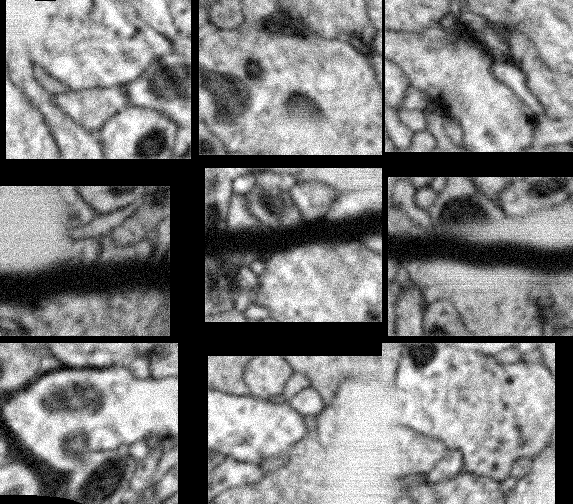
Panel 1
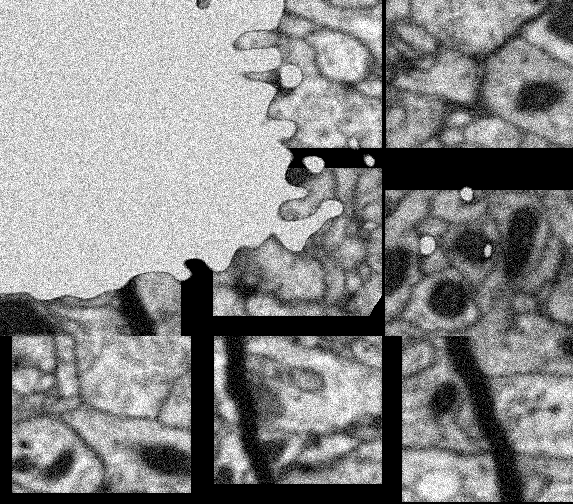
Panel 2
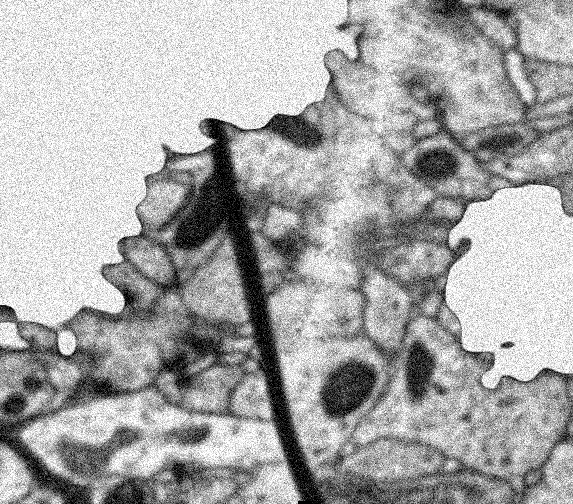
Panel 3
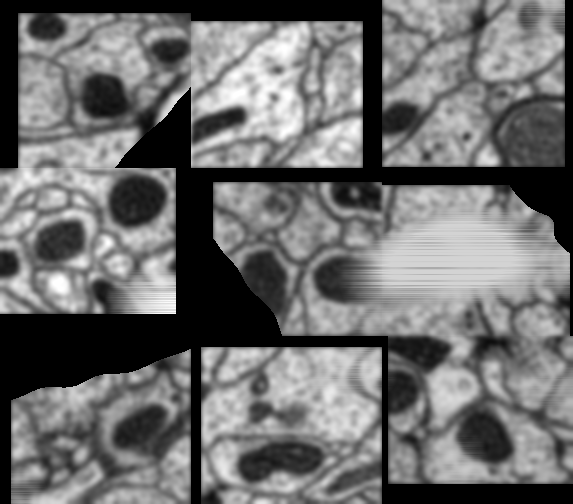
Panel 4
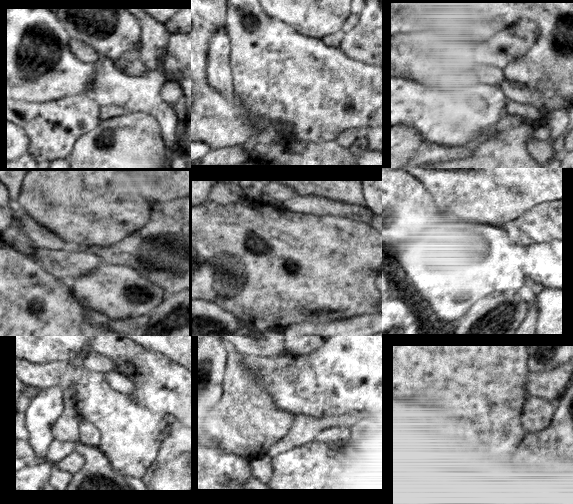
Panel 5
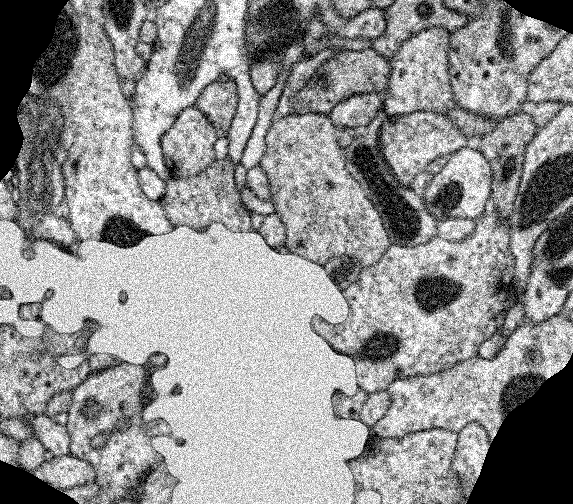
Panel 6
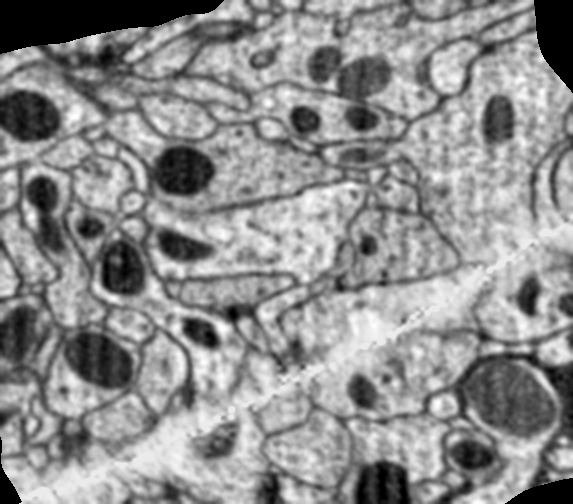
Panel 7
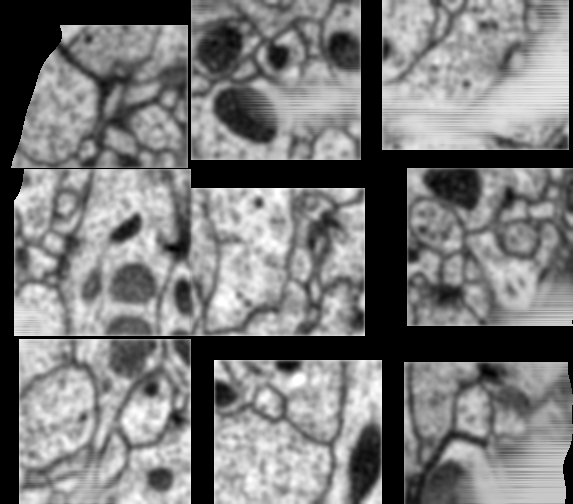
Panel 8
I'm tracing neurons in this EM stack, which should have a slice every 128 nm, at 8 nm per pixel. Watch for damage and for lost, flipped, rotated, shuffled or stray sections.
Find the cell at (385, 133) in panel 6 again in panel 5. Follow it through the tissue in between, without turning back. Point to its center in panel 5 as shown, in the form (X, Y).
(549, 385)

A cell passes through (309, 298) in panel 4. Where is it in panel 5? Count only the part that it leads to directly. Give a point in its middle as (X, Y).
(122, 162)

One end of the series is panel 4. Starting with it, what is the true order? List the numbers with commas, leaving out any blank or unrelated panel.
4, 7, 2, 8, 5, 1, 3, 6

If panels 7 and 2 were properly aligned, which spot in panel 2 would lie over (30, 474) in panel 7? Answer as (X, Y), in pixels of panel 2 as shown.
(366, 287)

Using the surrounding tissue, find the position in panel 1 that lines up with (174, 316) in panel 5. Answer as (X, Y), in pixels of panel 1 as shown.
(155, 199)

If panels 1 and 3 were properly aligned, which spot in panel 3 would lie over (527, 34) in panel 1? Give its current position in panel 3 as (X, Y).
(516, 20)

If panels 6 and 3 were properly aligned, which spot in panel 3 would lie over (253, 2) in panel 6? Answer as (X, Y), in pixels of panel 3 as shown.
(96, 405)

